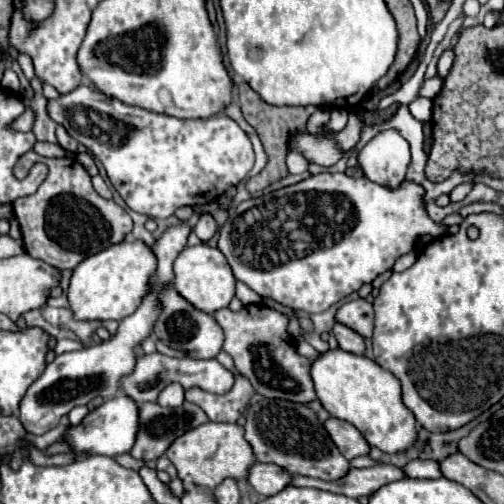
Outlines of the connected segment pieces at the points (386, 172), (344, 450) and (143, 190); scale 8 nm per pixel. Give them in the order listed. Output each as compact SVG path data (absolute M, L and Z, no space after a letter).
M398 130L378 132L360 152L358 166L364 176L380 186L398 188L410 164L410 144Z
M328 418L324 422L330 438L334 440L334 444L338 446L340 454L346 460L354 460L358 456L368 456L370 454L370 444L366 442L366 438L348 422L338 420L338 418Z
M80 84L72 92L48 100L46 110L56 124L64 126L78 144L84 144L88 152L102 162L112 186L120 192L122 200L134 212L146 214L150 218L168 218L180 206L212 202L220 198L232 184L238 184L254 166L254 150L246 132L224 114L196 120L178 120L166 114L154 114L136 106L126 106L120 100L108 98L86 84Z

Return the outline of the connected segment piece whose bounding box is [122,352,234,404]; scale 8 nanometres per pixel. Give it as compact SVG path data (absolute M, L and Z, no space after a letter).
M154 352L154 354L138 356L134 372L130 376L122 378L122 392L126 396L130 396L132 400L136 400L138 404L140 402L154 402L158 398L158 392L170 382L180 382L184 388L198 386L198 388L212 392L212 394L226 394L234 386L234 374L230 370L226 370L218 360L192 360L186 356L184 358L170 358L160 352Z

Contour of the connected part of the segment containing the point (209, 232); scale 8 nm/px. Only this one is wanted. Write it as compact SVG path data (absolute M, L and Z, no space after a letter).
M202 214L200 220L198 220L198 224L196 224L196 228L194 228L196 236L198 236L202 242L208 242L208 240L214 236L216 230L218 230L218 224L216 224L216 220L214 220L210 214Z

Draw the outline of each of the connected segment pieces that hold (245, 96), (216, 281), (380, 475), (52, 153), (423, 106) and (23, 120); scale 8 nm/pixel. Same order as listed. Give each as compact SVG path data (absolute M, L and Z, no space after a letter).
M242 80L236 82L236 90L238 90L238 104L240 104L240 110L246 118L246 122L256 130L256 134L260 136L260 142L264 144L264 150L268 154L268 164L266 168L254 176L254 178L248 178L246 180L246 190L248 192L258 192L262 188L266 188L268 184L272 184L274 180L280 180L282 176L288 174L286 170L286 164L284 164L284 158L286 158L286 152L288 152L288 136L296 130L302 130L306 128L306 120L310 118L310 114L316 112L316 106L298 106L298 108L292 108L292 106L270 106L266 104L264 100L260 100L260 96L250 90L248 84L244 84Z
M208 244L184 248L178 254L178 258L174 260L174 274L176 274L176 278L174 278L176 292L184 300L188 300L194 308L198 308L206 314L214 314L220 308L228 308L230 300L234 298L236 278L218 248L210 248Z
M376 464L372 468L350 468L346 476L334 482L326 480L316 480L308 476L294 476L290 486L304 486L304 488L318 488L334 494L344 494L348 498L358 498L358 496L370 496L376 492L380 486L404 478L402 470L392 466L392 464Z
M36 142L34 152L40 156L46 156L46 158L62 158L66 154L64 148L60 148L58 144L50 144L50 142Z
M416 98L414 102L408 104L410 114L420 120L420 122L428 122L432 118L432 100L428 98Z
M26 108L26 112L24 112L20 118L16 118L16 120L12 122L12 130L28 132L28 130L32 130L32 124L34 124L34 114L32 114L30 108Z

